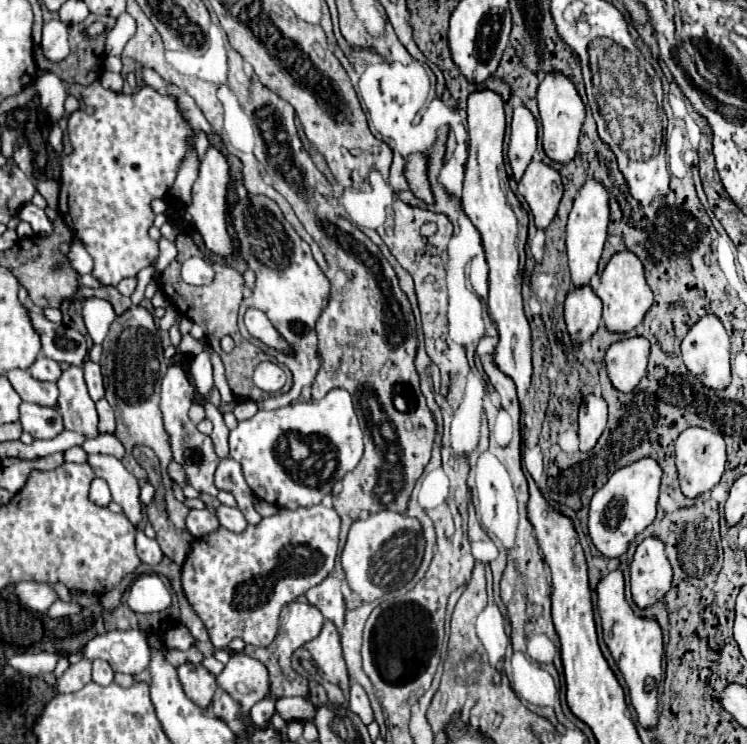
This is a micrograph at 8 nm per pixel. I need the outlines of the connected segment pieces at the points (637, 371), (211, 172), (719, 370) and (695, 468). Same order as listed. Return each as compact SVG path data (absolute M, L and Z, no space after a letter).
M637 336L615 342L605 354L605 368L611 378L611 384L623 394L633 392L645 374L647 360L649 360L647 338Z
M209 146L201 160L201 166L199 166L199 178L195 180L193 190L191 190L191 204L185 208L187 208L187 212L191 212L191 218L199 230L199 234L203 236L207 250L211 250L219 256L229 256L233 252L231 238L227 234L227 214L225 214L227 184L229 184L229 164L217 148Z
M709 314L703 316L683 338L681 342L681 356L687 366L687 370L709 390L725 390L731 382L731 372L729 372L729 354L731 354L731 344L729 336L719 322L717 316Z
M687 428L679 434L675 442L675 464L679 472L679 486L687 498L697 498L709 492L723 476L725 470L725 442L721 434L709 432L705 428Z

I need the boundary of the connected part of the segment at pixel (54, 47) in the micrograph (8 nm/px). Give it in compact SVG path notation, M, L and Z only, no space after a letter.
M51 20L43 26L43 40L41 40L43 56L51 62L61 62L69 56L69 42L67 42L67 24L61 20Z

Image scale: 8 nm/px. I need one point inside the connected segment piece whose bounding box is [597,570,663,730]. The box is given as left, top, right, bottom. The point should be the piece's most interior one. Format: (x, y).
(635, 643)

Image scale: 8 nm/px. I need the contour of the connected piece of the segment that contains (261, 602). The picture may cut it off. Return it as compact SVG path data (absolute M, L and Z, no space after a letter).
M317 504L297 510L283 508L273 516L261 518L255 526L249 524L239 534L227 528L217 528L207 536L195 538L183 562L181 580L183 592L191 608L203 620L213 646L225 650L233 638L243 638L245 644L253 646L269 646L277 634L281 608L331 574L339 544L339 524L339 514L333 508Z

